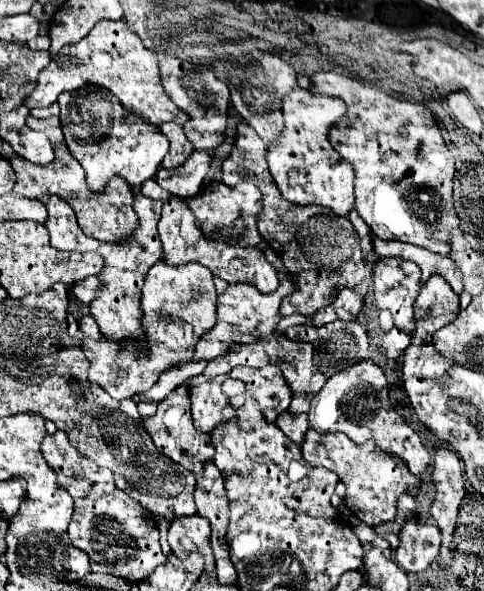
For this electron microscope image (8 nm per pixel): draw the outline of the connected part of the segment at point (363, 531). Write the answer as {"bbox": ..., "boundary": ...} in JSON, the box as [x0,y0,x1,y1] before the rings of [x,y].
{"bbox":[353,523,389,549],"boundary":[[[357,523],[357,525],[353,527],[353,531],[355,531],[355,535],[359,537],[361,543],[371,543],[373,547],[389,549],[389,543],[387,543],[385,539],[381,539],[381,537],[375,533],[375,529],[369,529],[365,523]]]}

